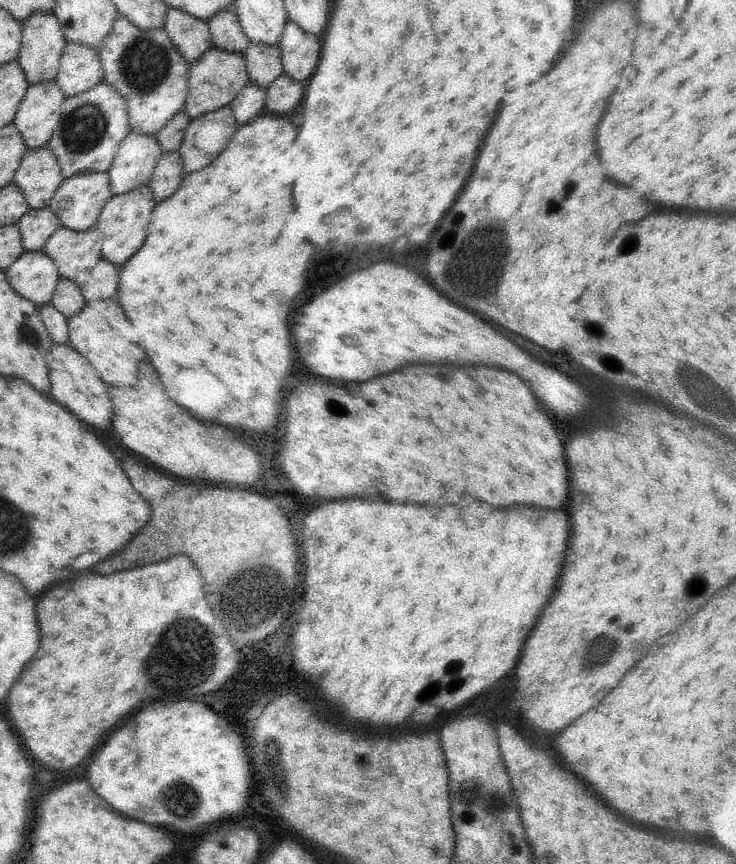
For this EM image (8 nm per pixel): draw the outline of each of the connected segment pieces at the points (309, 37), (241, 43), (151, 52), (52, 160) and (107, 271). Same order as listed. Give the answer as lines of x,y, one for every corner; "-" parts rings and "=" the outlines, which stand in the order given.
288,20
280,44
284,72
298,82
308,80
316,70
318,35
306,34
298,24
=
232,4
207,21
213,46
218,50
245,53
251,40
244,34
235,6
=
120,15
98,51
104,71
103,81
118,90
128,103
131,130
138,134
157,135
178,112
184,110
190,64
172,44
164,27
140,30
=
47,145
27,150
16,170
14,182
23,190
29,208
49,206
63,182
60,162
=
104,258
95,264
88,280
81,285
82,296
87,301
98,300
100,302
116,296
118,284
120,284
118,266

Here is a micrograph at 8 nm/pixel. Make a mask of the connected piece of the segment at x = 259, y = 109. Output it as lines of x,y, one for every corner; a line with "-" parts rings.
248,82
231,102
230,108
234,111
234,118
239,126
250,124
264,114
268,90
260,88
254,82

